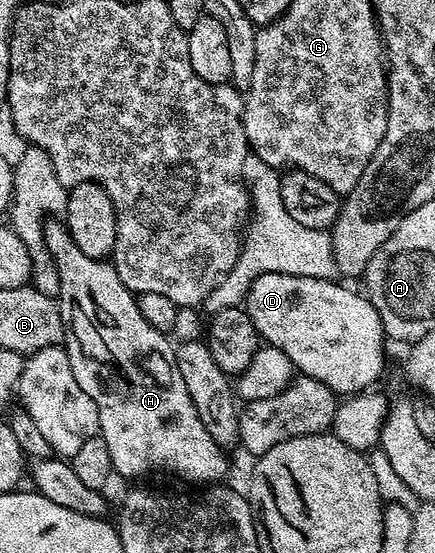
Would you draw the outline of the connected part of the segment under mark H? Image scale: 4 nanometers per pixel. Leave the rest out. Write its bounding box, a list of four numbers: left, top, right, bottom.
[44,218,228,486]

